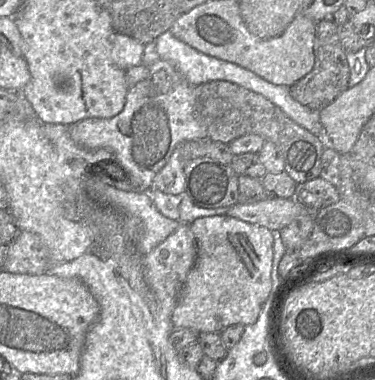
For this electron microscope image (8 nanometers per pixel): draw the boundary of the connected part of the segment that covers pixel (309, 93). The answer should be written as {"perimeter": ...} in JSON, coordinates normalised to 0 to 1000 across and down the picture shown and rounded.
{"perimeter":[[[872,50],[843,58],[835,132],[837,171],[832,184],[779,221],[771,239],[795,271],[851,295],[931,232],[933,182],[923,155],[923,137],[904,105],[904,71],[888,58]]]}

